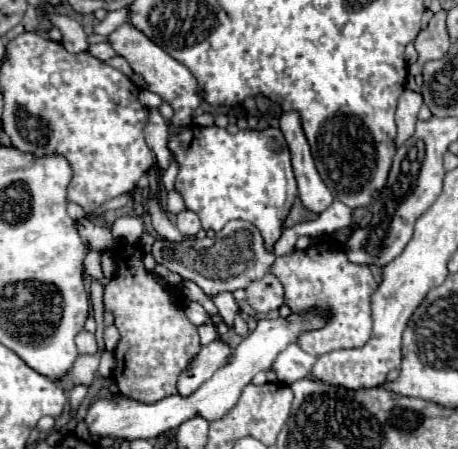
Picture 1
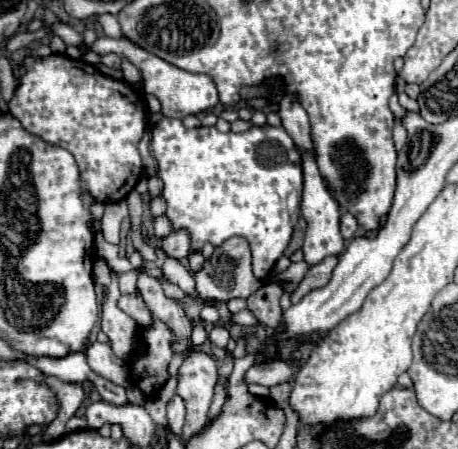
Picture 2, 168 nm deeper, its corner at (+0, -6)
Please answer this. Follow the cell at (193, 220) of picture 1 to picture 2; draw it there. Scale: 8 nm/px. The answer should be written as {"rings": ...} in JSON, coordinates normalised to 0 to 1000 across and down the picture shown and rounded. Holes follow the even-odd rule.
{"rings":[[[378,514],[373,523],[365,523],[356,532],[352,555],[356,555],[360,572],[400,581],[413,568],[413,523],[404,523],[404,514]]]}

